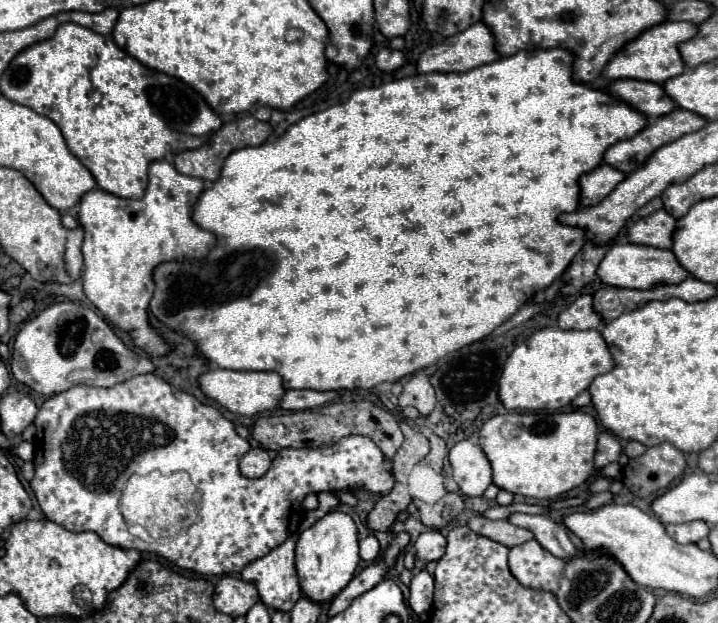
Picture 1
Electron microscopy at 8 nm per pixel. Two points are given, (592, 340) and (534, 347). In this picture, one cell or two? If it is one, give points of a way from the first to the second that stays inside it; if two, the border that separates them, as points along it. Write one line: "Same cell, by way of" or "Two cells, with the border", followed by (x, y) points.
Same cell, by way of (550, 335)

